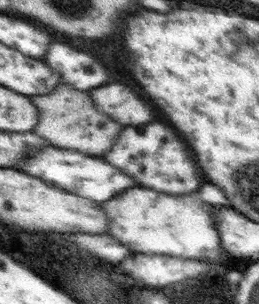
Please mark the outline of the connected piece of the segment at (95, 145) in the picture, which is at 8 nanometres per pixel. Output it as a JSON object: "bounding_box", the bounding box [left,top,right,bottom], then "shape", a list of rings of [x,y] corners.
{"bounding_box":[34,86,124,154],"shape":[[[62,86],[58,88],[58,92],[52,92],[48,96],[34,96],[34,100],[38,100],[38,108],[42,108],[42,124],[38,124],[34,132],[38,132],[38,136],[46,138],[50,144],[58,144],[58,148],[104,154],[112,148],[112,144],[116,143],[116,138],[124,128],[122,124],[114,122],[111,116],[96,110],[90,92],[82,92],[72,86]]]}

